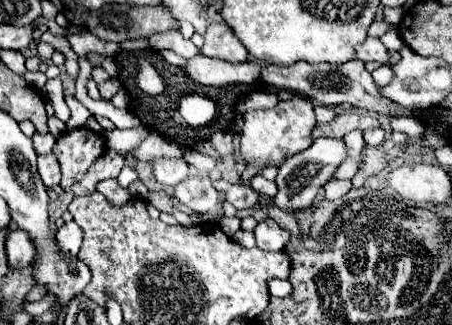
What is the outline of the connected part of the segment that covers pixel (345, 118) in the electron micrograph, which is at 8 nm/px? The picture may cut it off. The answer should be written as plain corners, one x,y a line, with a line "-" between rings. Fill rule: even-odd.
342,113
336,115
330,123
318,123
312,131
312,137
332,137
332,139
342,139
346,133
360,129
362,133
368,129
378,129
380,123
370,117
370,115
356,115
356,113

